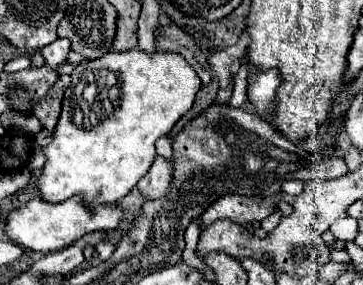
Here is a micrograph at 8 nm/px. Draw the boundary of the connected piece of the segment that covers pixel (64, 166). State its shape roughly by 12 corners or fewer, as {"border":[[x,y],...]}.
{"border":[[134,48],[74,66],[42,198],[118,202],[198,74]]}

